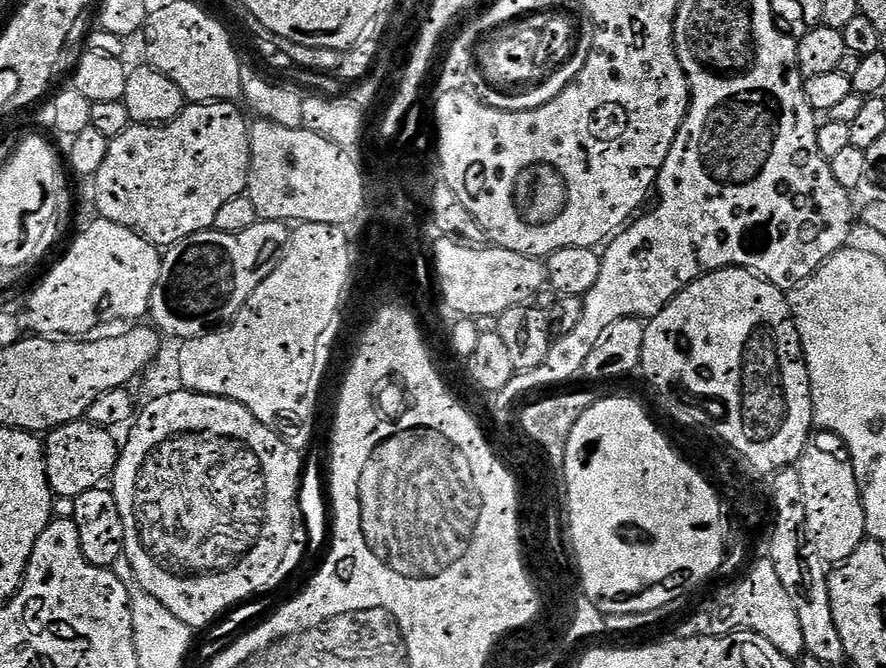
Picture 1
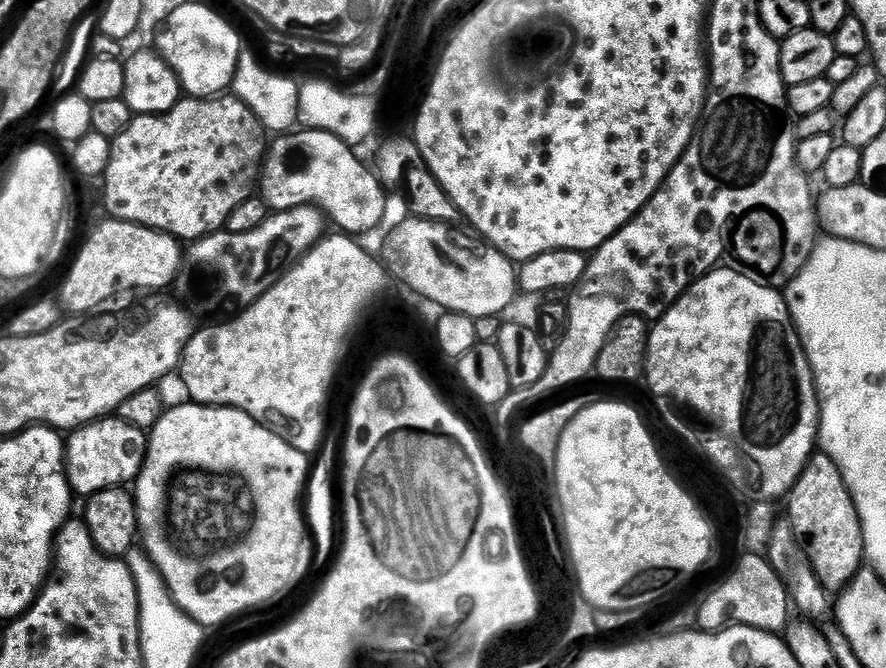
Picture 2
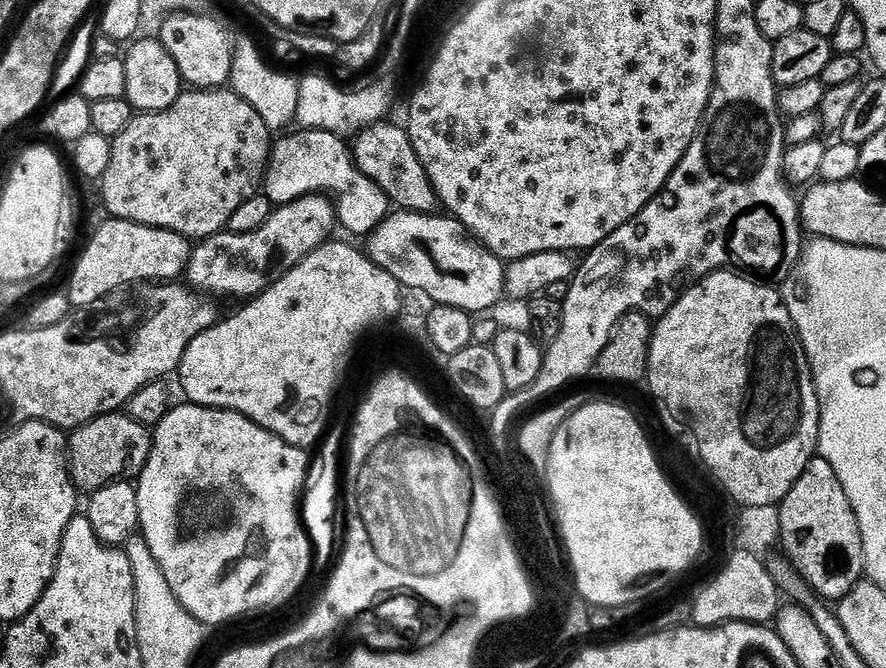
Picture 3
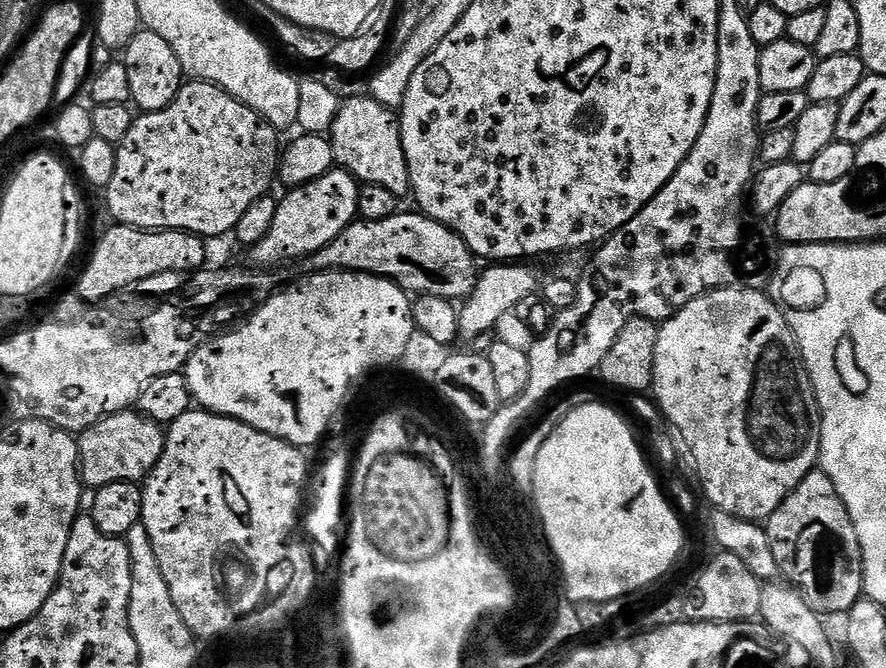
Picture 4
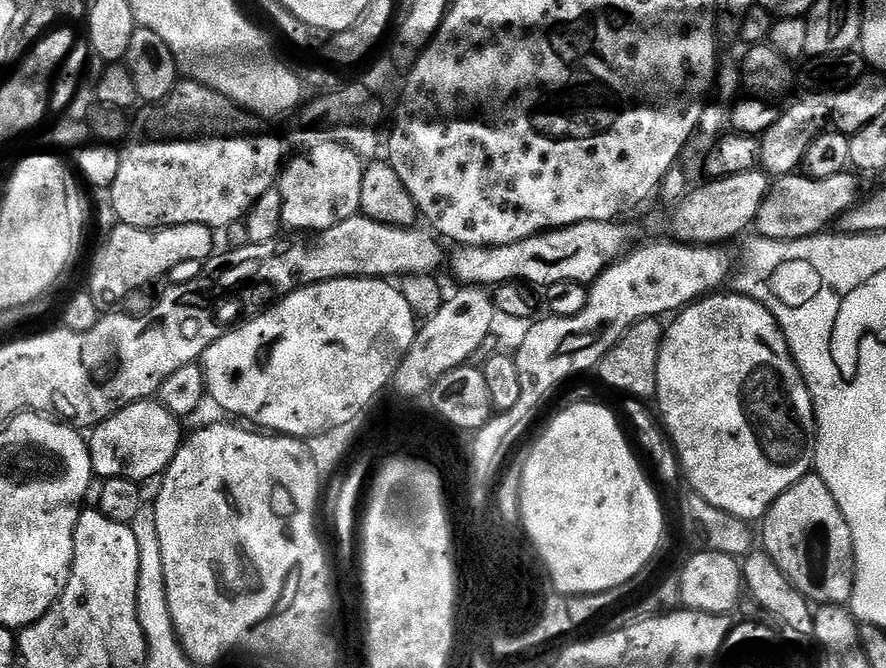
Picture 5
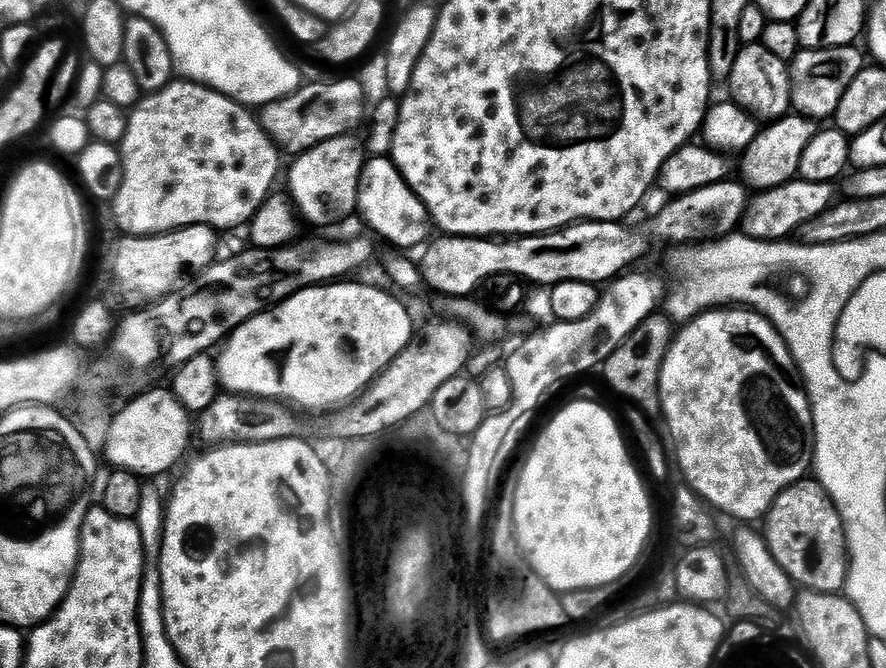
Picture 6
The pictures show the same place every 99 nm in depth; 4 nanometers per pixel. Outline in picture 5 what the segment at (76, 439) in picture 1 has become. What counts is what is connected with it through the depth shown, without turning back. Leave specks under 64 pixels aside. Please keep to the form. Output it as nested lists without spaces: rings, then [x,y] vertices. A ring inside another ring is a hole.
[[[149,398],[126,405],[91,429],[88,453],[93,473],[100,478],[125,476],[137,482],[155,481],[167,470],[174,454],[178,454],[182,443],[180,424],[181,417],[166,410],[159,399]]]

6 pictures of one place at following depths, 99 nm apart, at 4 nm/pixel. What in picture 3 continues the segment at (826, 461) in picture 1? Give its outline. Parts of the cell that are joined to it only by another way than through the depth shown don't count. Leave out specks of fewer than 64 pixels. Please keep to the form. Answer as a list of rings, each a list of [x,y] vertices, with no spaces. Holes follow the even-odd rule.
[[[813,458],[778,507],[780,510],[778,540],[782,545],[783,555],[792,561],[792,565],[800,571],[800,577],[819,599],[825,602],[843,600],[846,594],[850,594],[850,590],[854,590],[856,584],[865,579],[866,573],[860,527],[850,506],[850,498],[846,498],[846,490],[842,490],[842,482],[838,482],[838,474],[834,474],[834,466],[830,466],[830,462],[825,460]]]

